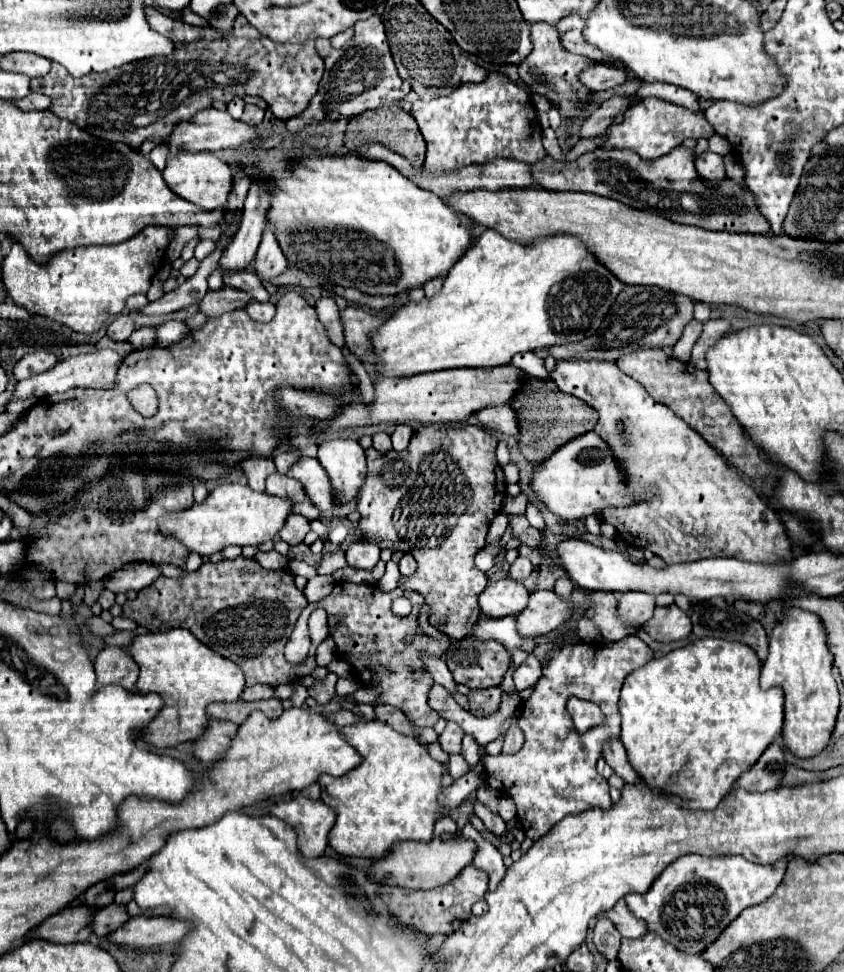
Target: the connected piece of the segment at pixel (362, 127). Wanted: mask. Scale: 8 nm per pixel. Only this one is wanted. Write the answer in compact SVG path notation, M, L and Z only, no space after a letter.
M384 106L384 108L368 110L356 118L350 118L346 134L344 134L346 150L358 150L358 148L368 146L368 144L380 144L380 146L404 156L414 168L422 168L422 164L424 164L426 142L420 134L412 114L408 114L406 110L402 110L398 106Z

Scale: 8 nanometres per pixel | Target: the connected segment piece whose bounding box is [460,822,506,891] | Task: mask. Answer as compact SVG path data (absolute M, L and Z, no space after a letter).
M470 822L462 828L460 834L464 838L474 840L478 844L478 852L476 852L472 864L478 866L478 868L482 868L484 872L488 872L489 889L492 891L495 890L504 878L504 874L506 874L506 866L502 862L502 854L490 842L486 842Z

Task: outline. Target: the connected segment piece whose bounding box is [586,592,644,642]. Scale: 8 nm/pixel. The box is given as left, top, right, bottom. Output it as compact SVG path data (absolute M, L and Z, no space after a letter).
M590 592L590 594L592 594L592 606L588 606L586 616L598 624L604 640L618 642L624 636L636 634L640 628L644 628L644 624L624 626L624 622L620 622L620 618L616 614L618 598L614 594L610 594L610 592Z

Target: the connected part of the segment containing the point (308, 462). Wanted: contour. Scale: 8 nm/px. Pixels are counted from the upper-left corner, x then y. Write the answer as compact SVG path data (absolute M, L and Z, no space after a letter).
M300 458L288 472L286 476L296 478L302 486L308 498L312 498L312 504L318 506L320 512L330 512L334 508L334 496L332 496L332 486L328 480L328 474L320 466L318 460L314 458Z

